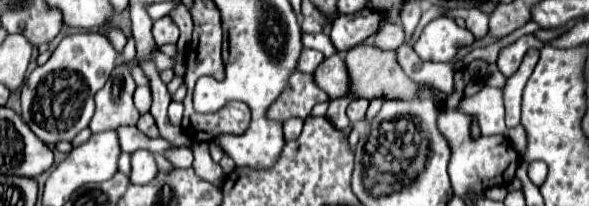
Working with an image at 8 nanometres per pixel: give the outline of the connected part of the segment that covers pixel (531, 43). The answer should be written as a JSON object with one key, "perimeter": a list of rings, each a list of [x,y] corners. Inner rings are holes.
{"perimeter":[[[524,35],[522,39],[518,39],[516,43],[512,43],[510,47],[502,49],[500,51],[500,57],[498,57],[498,69],[502,71],[504,77],[510,77],[514,71],[518,71],[520,63],[522,63],[522,57],[528,49],[540,49],[542,43],[534,37],[534,35]]]}

